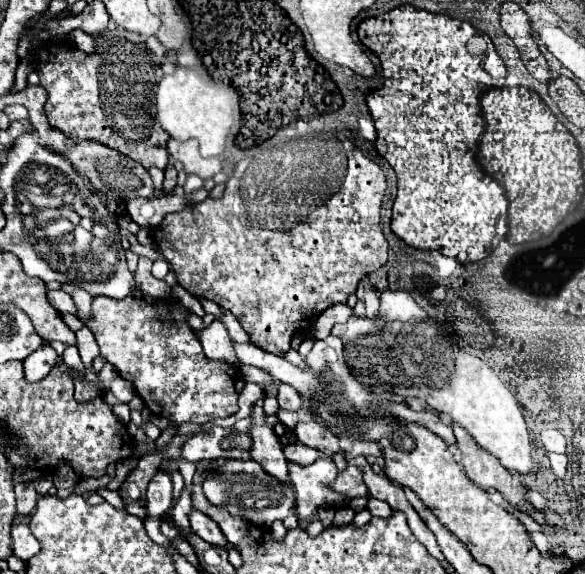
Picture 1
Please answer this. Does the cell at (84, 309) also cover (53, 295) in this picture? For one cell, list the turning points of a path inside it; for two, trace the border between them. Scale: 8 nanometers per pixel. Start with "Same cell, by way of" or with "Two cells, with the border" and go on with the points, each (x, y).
Two cells, with the border (62, 289), (64, 290), (64, 292), (67, 292), (72, 297), (72, 300), (74, 301), (76, 308), (78, 309), (79, 317)

